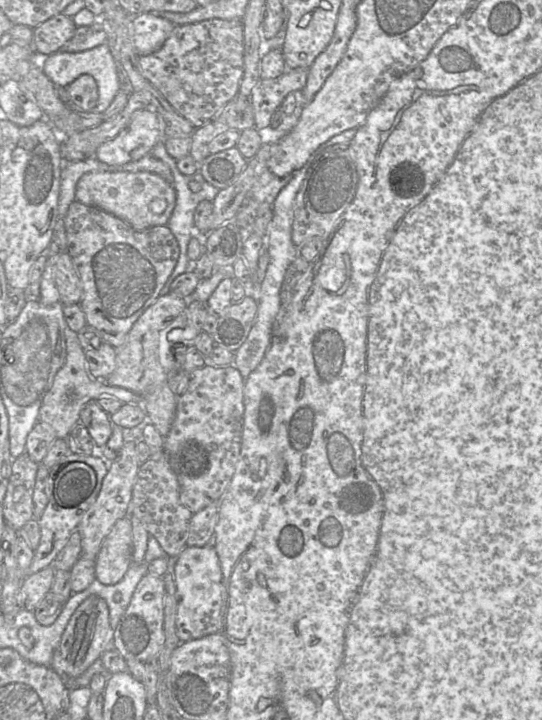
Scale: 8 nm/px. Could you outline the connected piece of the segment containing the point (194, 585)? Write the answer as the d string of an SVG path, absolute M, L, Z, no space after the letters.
M213 544L186 546L172 559L171 571L177 591L176 633L179 640L187 642L220 632L224 585L220 560Z

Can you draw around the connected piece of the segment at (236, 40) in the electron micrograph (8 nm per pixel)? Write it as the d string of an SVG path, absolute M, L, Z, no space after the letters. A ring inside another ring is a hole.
M214 18L176 26L159 50L149 55L139 55L138 63L143 76L160 92L167 102L195 129L199 128L238 95L244 70L242 22Z

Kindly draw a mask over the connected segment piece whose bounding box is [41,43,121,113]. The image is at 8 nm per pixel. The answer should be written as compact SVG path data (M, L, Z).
M107 43L81 52L57 51L41 59L41 67L45 75L55 86L66 87L83 74L91 75L98 88L98 101L92 112L103 113L113 101L121 88L119 66L116 63Z

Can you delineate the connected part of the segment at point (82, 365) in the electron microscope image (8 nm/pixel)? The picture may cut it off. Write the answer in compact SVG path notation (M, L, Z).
M69 326L65 328L66 360L56 373L53 384L44 395L39 411L39 421L50 425L57 438L66 439L71 429L80 423L80 412L89 401L97 401L101 397L114 397L123 404L141 404L141 397L122 387L108 385L91 375L85 358L85 351L79 344L77 333Z

